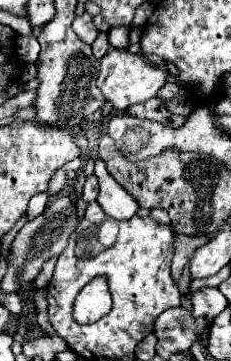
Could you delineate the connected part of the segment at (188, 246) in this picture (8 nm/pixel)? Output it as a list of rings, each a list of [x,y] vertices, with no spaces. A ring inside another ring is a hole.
[[[176,234],[174,236],[174,260],[172,260],[172,278],[178,280],[182,274],[182,268],[190,262],[192,254],[208,242],[206,236],[184,236]]]

